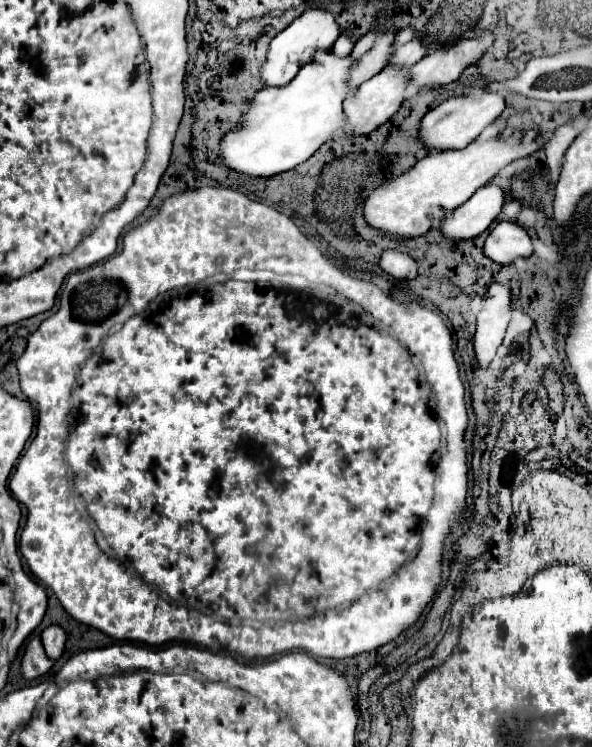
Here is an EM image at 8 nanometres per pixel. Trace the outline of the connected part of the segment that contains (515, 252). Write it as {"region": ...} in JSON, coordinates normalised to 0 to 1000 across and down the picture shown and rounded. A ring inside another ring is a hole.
{"region":[[[843,297],[823,316],[816,337],[836,353],[860,356],[870,345],[894,345],[900,340],[900,327],[880,303]]]}

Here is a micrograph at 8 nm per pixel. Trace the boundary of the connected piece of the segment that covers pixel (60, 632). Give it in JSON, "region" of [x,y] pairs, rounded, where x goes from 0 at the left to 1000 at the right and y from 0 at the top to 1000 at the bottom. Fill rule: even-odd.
{"region":[[[83,838],[73,843],[69,849],[69,859],[76,867],[76,876],[83,878],[83,884],[96,884],[110,867],[110,843],[103,838]]]}

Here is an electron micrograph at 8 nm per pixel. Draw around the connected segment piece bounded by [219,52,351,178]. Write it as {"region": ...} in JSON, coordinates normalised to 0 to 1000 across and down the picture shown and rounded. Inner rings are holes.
{"region":[[[539,70],[485,115],[438,120],[400,169],[373,185],[373,220],[404,233],[454,238],[522,214],[529,203],[583,166],[576,137],[593,126],[586,118],[590,91],[590,75],[566,78],[559,70]]]}

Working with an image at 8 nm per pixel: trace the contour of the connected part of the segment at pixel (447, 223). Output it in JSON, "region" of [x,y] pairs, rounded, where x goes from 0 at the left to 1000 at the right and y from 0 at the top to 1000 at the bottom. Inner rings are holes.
{"region":[[[813,249],[785,273],[769,278],[758,292],[745,295],[742,311],[758,321],[792,321],[809,316],[840,292],[850,276],[843,249]]]}

